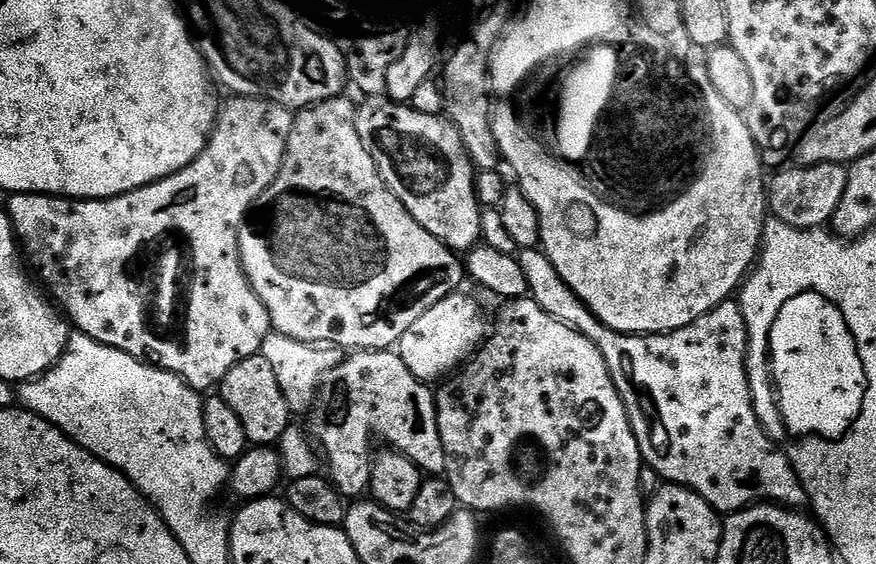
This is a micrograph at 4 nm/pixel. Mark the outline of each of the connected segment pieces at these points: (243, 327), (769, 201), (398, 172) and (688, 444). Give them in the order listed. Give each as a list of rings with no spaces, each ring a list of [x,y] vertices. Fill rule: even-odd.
[[[228,98],[216,113],[216,125],[208,136],[208,145],[190,166],[178,170],[173,176],[148,184],[133,192],[121,196],[111,196],[108,200],[86,200],[73,203],[71,199],[59,196],[42,196],[39,194],[12,194],[7,197],[8,209],[6,215],[12,222],[12,231],[22,249],[23,255],[32,263],[31,271],[36,271],[35,279],[46,289],[47,295],[58,305],[59,311],[70,321],[71,327],[81,336],[88,336],[94,342],[105,344],[108,348],[122,350],[127,356],[132,356],[151,367],[161,368],[164,372],[172,372],[183,380],[197,393],[204,394],[215,389],[246,358],[257,355],[261,351],[265,338],[270,333],[268,311],[262,306],[260,299],[254,294],[244,271],[240,266],[238,241],[240,226],[248,219],[256,199],[267,190],[280,173],[280,167],[286,154],[288,139],[292,133],[293,113],[280,104],[259,98]]]
[[[842,164],[788,166],[773,176],[776,177],[773,180],[771,177],[766,188],[766,204],[771,215],[792,228],[820,230],[831,221],[846,194],[848,168]]]
[[[388,94],[383,95],[372,96],[365,104],[359,105],[356,125],[358,134],[362,138],[362,146],[370,150],[370,158],[374,158],[374,166],[378,166],[378,174],[384,179],[388,189],[396,195],[398,202],[406,206],[406,210],[413,218],[453,252],[467,253],[481,243],[482,209],[476,201],[477,169],[471,157],[468,156],[459,129],[451,119],[443,115],[425,112],[411,103],[401,102]]]
[[[539,247],[523,249],[519,253],[518,259],[522,266],[522,274],[528,283],[528,296],[538,304],[550,319],[562,322],[566,326],[581,332],[602,354],[602,358],[612,375],[614,386],[622,398],[625,410],[628,412],[630,426],[636,435],[643,463],[647,467],[653,468],[660,475],[661,481],[669,484],[679,484],[682,488],[688,488],[692,492],[697,492],[711,508],[716,509],[717,513],[720,514],[731,514],[740,511],[742,508],[751,508],[758,504],[775,504],[781,508],[800,510],[803,509],[803,504],[805,507],[809,503],[808,493],[805,492],[800,484],[800,479],[797,478],[796,471],[793,470],[792,463],[789,462],[783,447],[772,441],[764,425],[761,424],[760,419],[756,416],[750,382],[748,381],[748,327],[744,321],[740,305],[735,299],[729,298],[725,300],[717,308],[707,312],[702,318],[695,320],[690,326],[680,328],[676,332],[667,332],[658,336],[634,336],[623,332],[615,332],[614,329],[607,328],[586,305],[580,303],[580,300],[574,294],[574,290],[570,290],[570,286],[566,286],[566,282],[558,274],[558,270],[554,270],[554,266],[548,261],[548,255]]]

